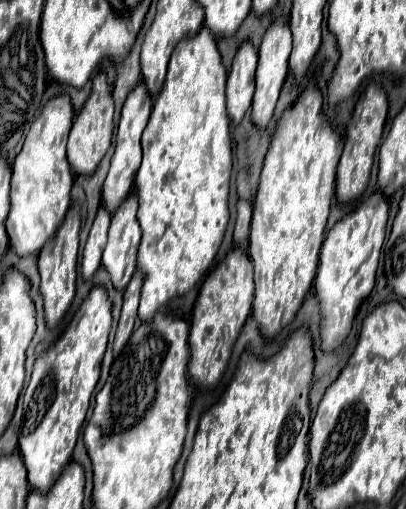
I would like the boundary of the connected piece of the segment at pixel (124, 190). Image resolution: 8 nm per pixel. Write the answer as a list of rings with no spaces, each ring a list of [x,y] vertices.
[[[144,81],[138,83],[136,89],[132,89],[124,101],[122,107],[122,115],[120,115],[120,123],[118,123],[118,131],[116,131],[116,149],[112,155],[112,163],[110,163],[110,171],[106,175],[104,187],[102,187],[102,201],[108,207],[108,211],[114,211],[132,191],[134,185],[134,175],[140,167],[140,159],[142,159],[142,149],[140,149],[140,135],[148,123],[152,111],[152,97],[144,85]]]

